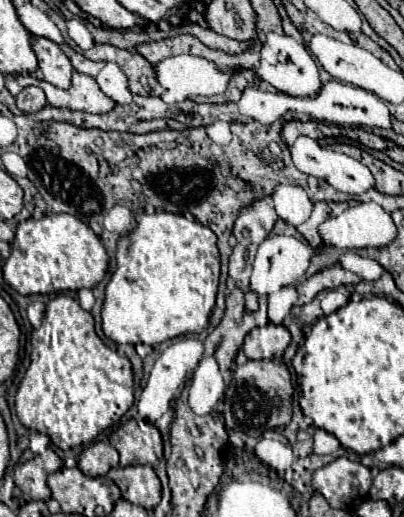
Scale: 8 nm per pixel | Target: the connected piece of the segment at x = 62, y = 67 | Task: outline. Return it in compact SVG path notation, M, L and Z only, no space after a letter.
M32 37L32 49L38 57L38 69L44 77L44 81L56 85L56 87L70 87L72 81L72 65L64 51L50 39L44 37Z

